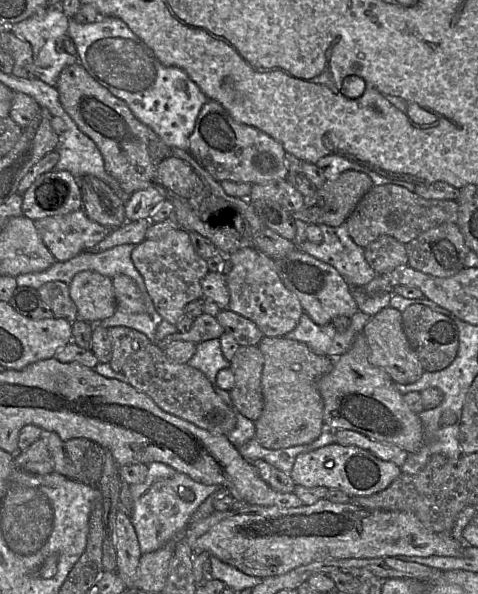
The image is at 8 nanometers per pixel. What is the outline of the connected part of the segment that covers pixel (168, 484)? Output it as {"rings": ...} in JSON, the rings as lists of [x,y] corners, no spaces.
{"rings":[[[152,462],[143,483],[130,485],[133,499],[131,521],[142,554],[154,552],[166,545],[173,535],[190,525],[193,514],[208,497],[222,487],[193,480],[167,464]]]}

